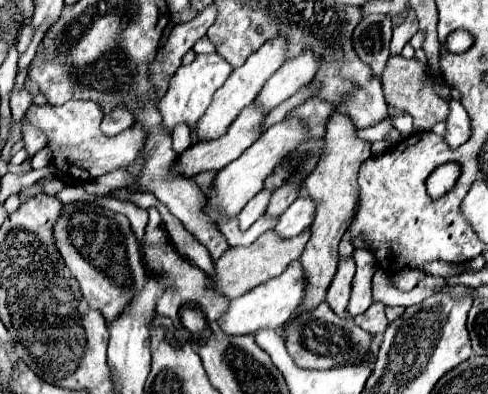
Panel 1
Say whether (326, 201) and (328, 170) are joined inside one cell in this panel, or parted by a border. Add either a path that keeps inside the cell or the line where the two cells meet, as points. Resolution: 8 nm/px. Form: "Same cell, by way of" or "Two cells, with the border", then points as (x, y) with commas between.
Same cell, by way of (329, 186)

